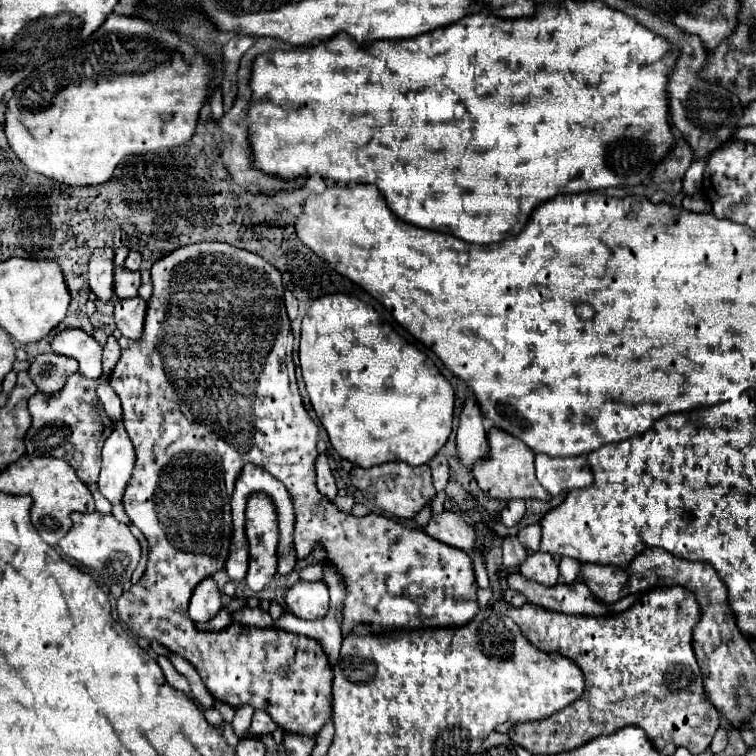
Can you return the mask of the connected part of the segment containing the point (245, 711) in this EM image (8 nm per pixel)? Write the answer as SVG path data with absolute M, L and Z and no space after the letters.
M251 706L237 708L235 718L233 718L231 724L233 724L233 730L235 730L235 734L239 738L243 738L251 730L251 716L253 716L253 712L255 712L255 708L251 708Z

